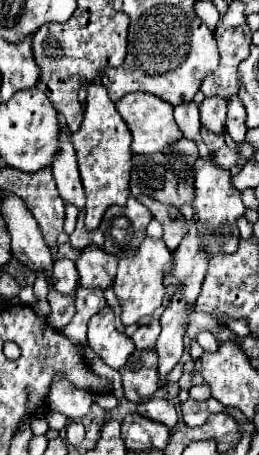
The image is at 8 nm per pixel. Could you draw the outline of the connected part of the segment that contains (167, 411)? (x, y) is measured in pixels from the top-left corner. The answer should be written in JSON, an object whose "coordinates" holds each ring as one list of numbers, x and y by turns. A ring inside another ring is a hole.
{"coordinates":[[146,400,140,404,140,414,144,418,150,418,154,422,160,422,164,426,168,426,170,430,176,426,178,422,178,414,176,414,176,408,168,402,168,400]]}

